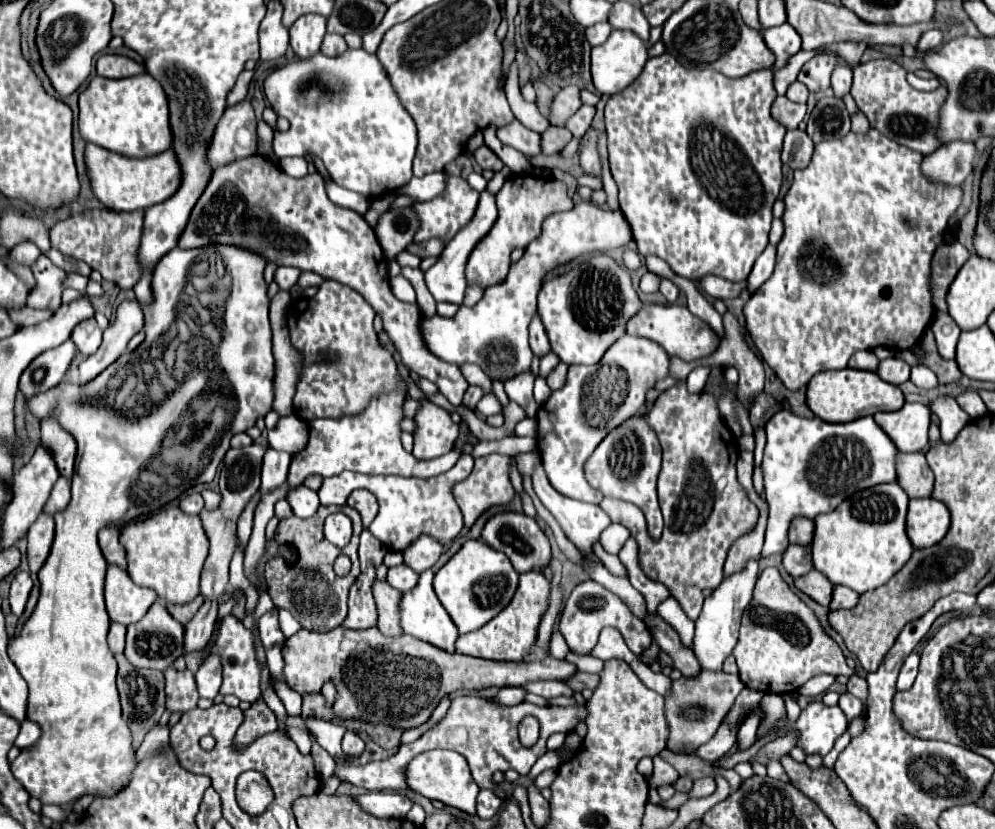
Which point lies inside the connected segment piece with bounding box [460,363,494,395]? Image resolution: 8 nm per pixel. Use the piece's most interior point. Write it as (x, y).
(473, 374)

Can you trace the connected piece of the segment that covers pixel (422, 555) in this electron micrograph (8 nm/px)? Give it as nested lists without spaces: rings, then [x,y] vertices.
[[[420,535],[412,545],[408,545],[402,551],[402,555],[404,555],[404,563],[410,569],[422,573],[422,571],[430,569],[440,559],[440,555],[442,555],[442,543],[436,541],[430,535]]]

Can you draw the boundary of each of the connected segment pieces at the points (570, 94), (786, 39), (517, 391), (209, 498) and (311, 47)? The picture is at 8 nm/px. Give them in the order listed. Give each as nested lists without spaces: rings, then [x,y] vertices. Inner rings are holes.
[[[570,85],[570,89],[560,89],[560,93],[554,97],[552,107],[550,107],[550,125],[554,127],[564,127],[566,121],[580,109],[580,97],[578,97],[580,89],[574,89]]]
[[[784,23],[784,25],[778,25],[778,27],[770,27],[762,35],[764,35],[764,41],[770,47],[770,51],[776,55],[776,63],[772,67],[774,71],[780,69],[782,65],[786,65],[790,55],[800,51],[800,37],[798,37],[796,29],[790,23]]]
[[[522,373],[518,377],[512,377],[510,381],[504,383],[504,391],[510,401],[516,401],[524,411],[526,417],[536,417],[540,405],[532,397],[532,387],[534,387],[534,375],[532,373]]]
[[[204,489],[204,491],[202,491],[202,497],[204,499],[204,509],[214,511],[214,509],[218,509],[218,507],[220,507],[220,501],[222,501],[220,493],[210,491],[210,489]]]
[[[308,13],[294,21],[290,27],[290,45],[300,59],[308,59],[320,51],[326,35],[326,17]]]

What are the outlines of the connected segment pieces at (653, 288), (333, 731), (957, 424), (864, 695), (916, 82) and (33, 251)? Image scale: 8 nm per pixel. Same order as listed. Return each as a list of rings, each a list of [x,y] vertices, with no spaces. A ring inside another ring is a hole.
[[[646,271],[646,273],[642,275],[642,279],[640,279],[640,289],[642,289],[644,293],[656,293],[658,287],[660,287],[660,281],[662,281],[660,275],[656,275],[656,273],[652,273],[652,271]]]
[[[316,715],[304,717],[304,725],[308,729],[310,735],[314,735],[316,743],[326,749],[334,759],[340,759],[344,753],[340,749],[340,741],[344,735],[344,725],[340,725],[338,721],[322,721]]]
[[[948,395],[938,397],[932,403],[932,411],[940,419],[940,435],[944,441],[952,441],[960,433],[960,429],[964,429],[966,423],[970,423],[970,415],[964,413],[956,399]]]
[[[852,675],[846,687],[848,687],[848,691],[850,691],[854,697],[858,697],[858,699],[862,701],[862,705],[864,705],[864,709],[866,709],[866,707],[868,707],[868,685],[866,685],[866,681],[860,679],[858,675]]]
[[[912,72],[907,74],[907,81],[912,87],[920,91],[933,91],[941,85],[938,78],[923,79]]]
[[[24,241],[24,243],[18,243],[18,245],[10,251],[10,257],[12,257],[14,261],[30,267],[30,265],[36,261],[36,257],[40,257],[40,249],[38,249],[34,243]]]

